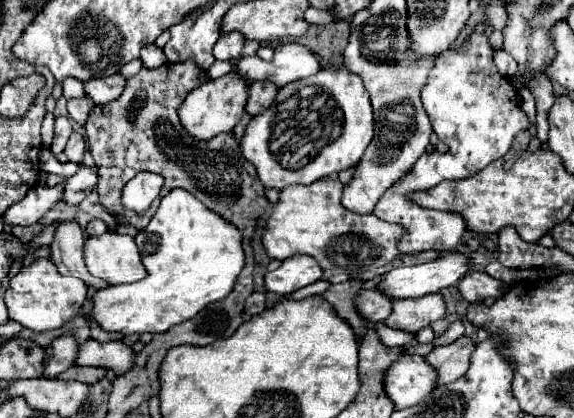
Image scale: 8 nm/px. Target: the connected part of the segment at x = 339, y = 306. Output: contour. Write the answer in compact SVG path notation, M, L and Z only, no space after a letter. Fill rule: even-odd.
M347 280L347 282L331 284L321 296L331 304L331 308L339 318L345 318L345 322L353 330L363 334L367 322L361 322L361 318L357 318L357 310L353 310L353 294L357 294L357 290L361 290L361 282Z

